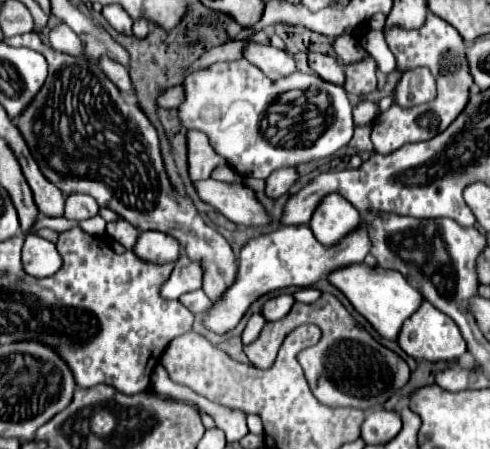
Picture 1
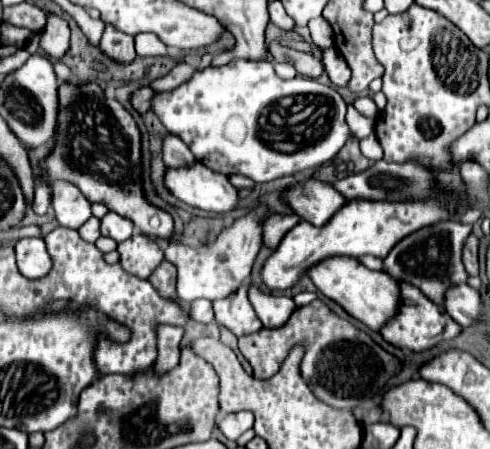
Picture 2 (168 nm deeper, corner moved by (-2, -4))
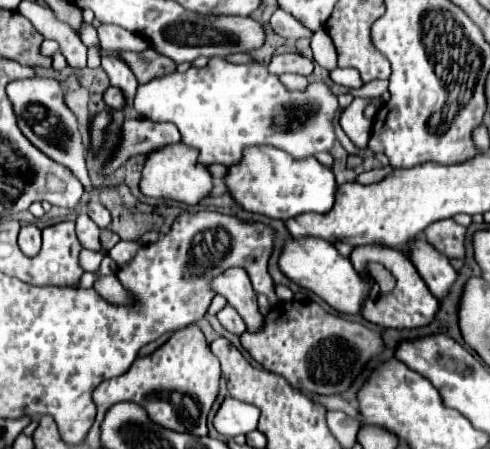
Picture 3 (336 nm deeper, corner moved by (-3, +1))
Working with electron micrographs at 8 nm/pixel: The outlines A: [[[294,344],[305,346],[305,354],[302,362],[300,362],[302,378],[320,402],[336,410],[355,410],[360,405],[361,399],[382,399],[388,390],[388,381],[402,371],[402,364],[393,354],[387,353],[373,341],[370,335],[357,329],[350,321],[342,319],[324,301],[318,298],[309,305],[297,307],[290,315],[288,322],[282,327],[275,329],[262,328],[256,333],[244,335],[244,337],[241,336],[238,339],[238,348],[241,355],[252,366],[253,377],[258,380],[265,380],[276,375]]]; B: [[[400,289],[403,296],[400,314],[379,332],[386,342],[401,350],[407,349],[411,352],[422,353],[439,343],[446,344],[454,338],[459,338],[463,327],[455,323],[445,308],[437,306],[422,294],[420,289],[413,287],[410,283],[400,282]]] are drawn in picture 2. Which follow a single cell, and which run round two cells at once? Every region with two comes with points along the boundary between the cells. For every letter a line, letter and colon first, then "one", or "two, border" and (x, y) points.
A: one
B: one

